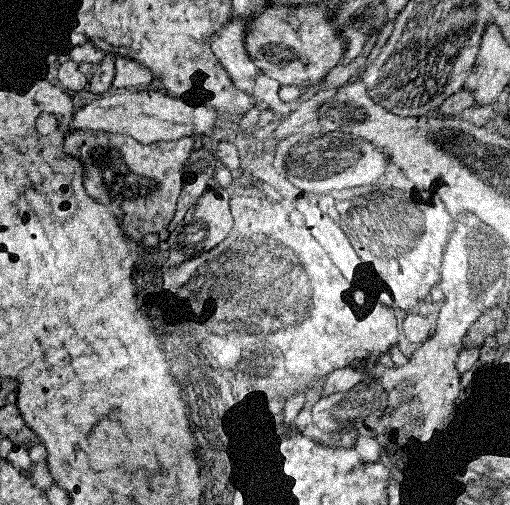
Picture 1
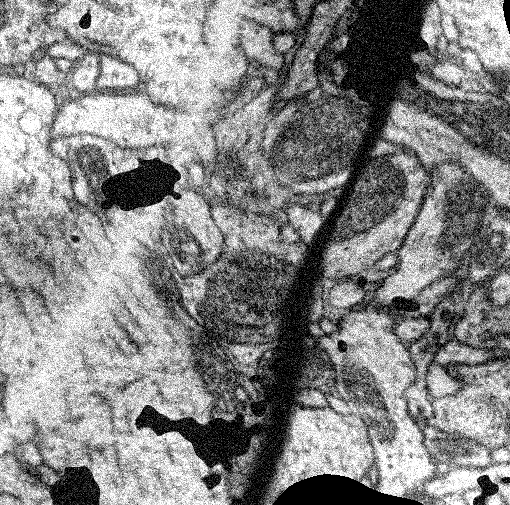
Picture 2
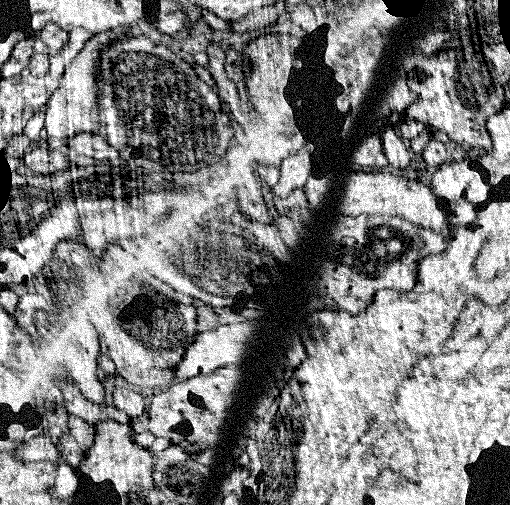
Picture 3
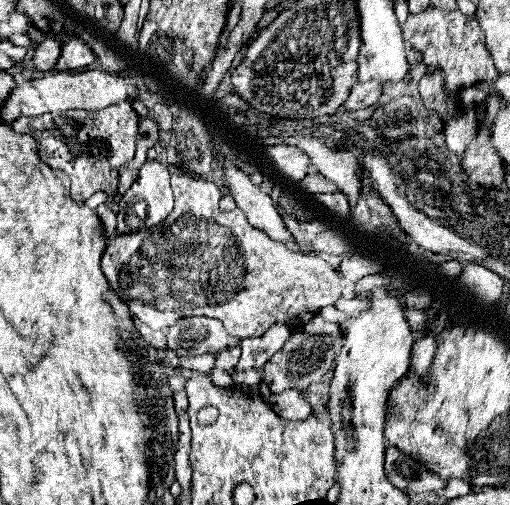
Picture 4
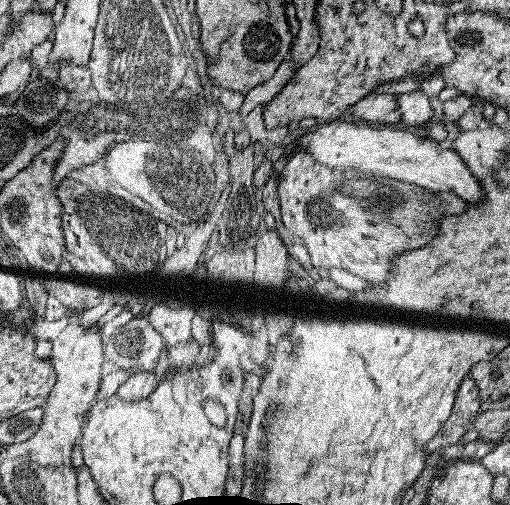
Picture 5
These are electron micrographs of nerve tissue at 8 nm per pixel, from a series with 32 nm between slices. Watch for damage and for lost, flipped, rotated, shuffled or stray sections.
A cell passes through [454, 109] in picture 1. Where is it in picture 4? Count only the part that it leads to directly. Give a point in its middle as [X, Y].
[363, 96]

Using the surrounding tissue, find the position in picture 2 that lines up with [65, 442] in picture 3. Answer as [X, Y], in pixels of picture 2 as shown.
[431, 341]

